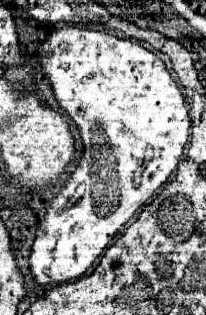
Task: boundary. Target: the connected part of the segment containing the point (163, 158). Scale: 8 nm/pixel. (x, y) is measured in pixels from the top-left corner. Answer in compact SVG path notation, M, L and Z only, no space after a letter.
M62 27L38 47L42 71L52 85L58 105L76 123L82 145L86 145L86 205L80 205L82 175L78 167L54 197L48 213L36 231L30 253L30 271L40 285L58 285L82 277L96 257L112 243L114 235L124 227L134 213L168 181L180 163L180 155L188 141L190 117L184 95L166 71L162 59L130 39L120 39L94 29Z

